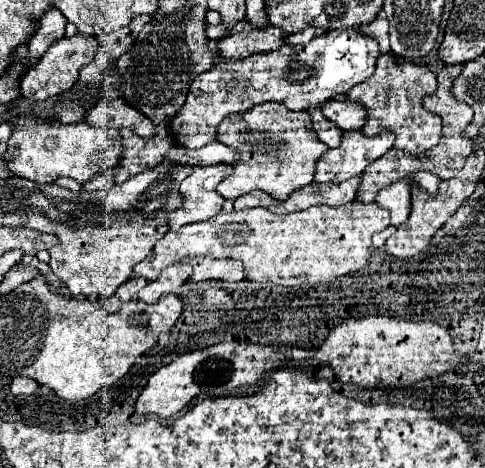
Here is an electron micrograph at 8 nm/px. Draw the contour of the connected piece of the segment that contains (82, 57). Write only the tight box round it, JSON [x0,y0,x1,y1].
[20,33,98,101]

